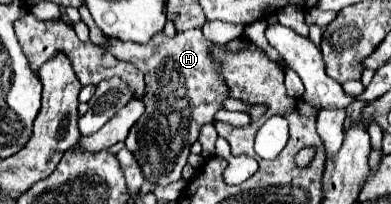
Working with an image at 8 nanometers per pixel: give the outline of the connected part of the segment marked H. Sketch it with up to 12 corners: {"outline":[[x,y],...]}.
{"outline":[[202,28],[108,52],[146,76],[126,148],[146,180],[182,178],[228,98]]}

